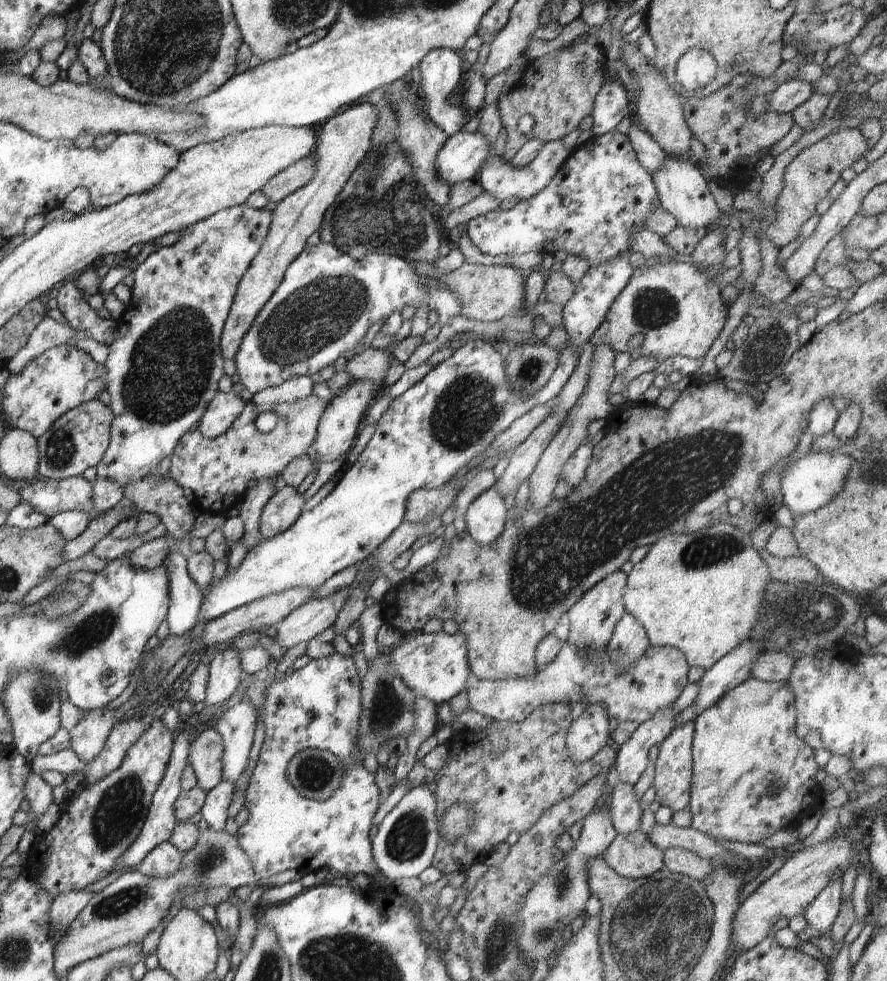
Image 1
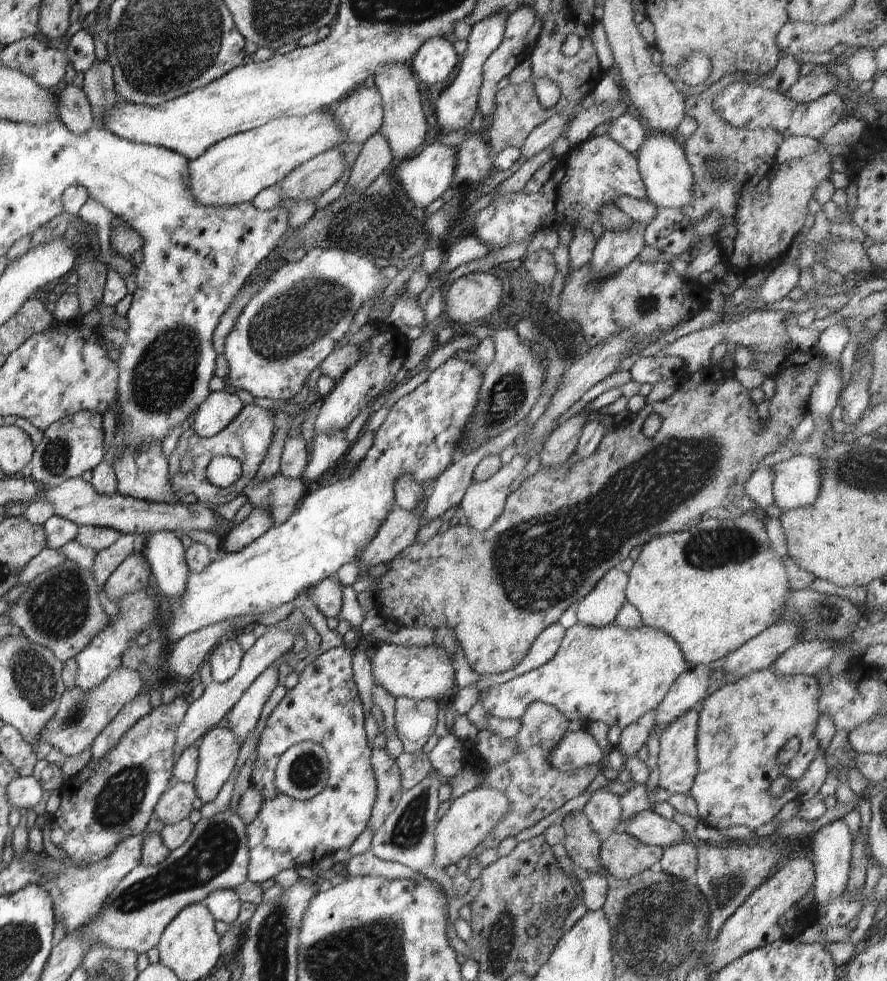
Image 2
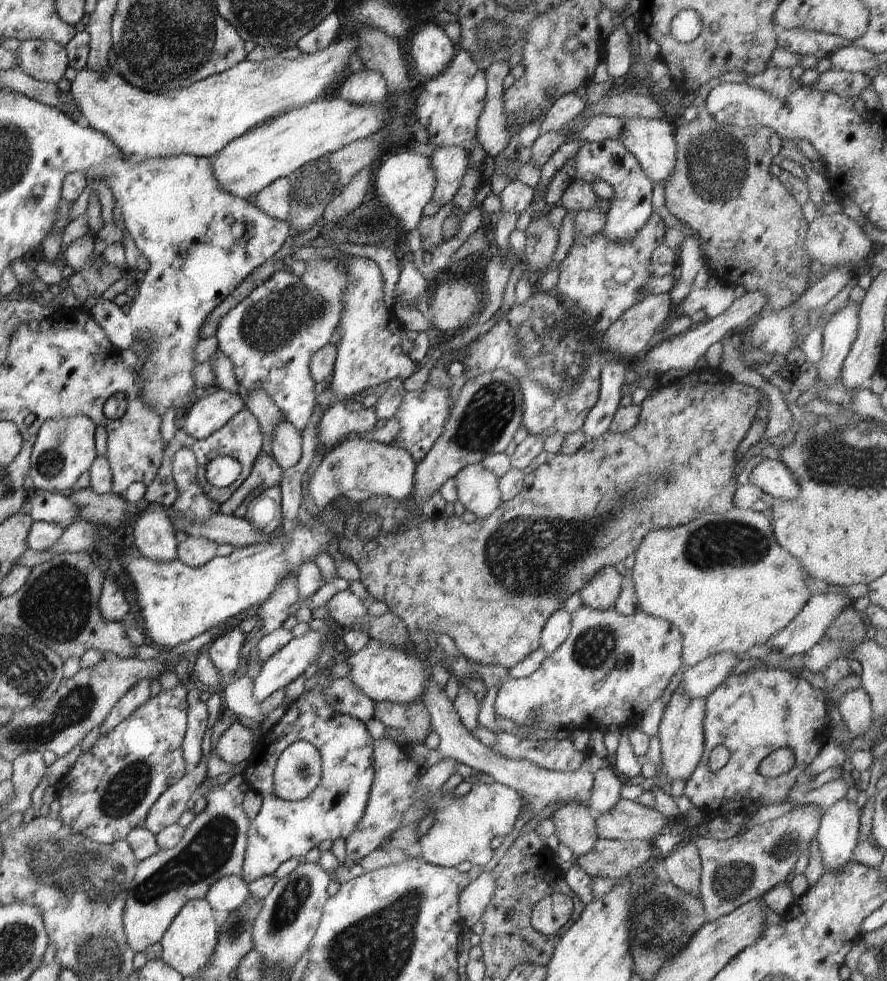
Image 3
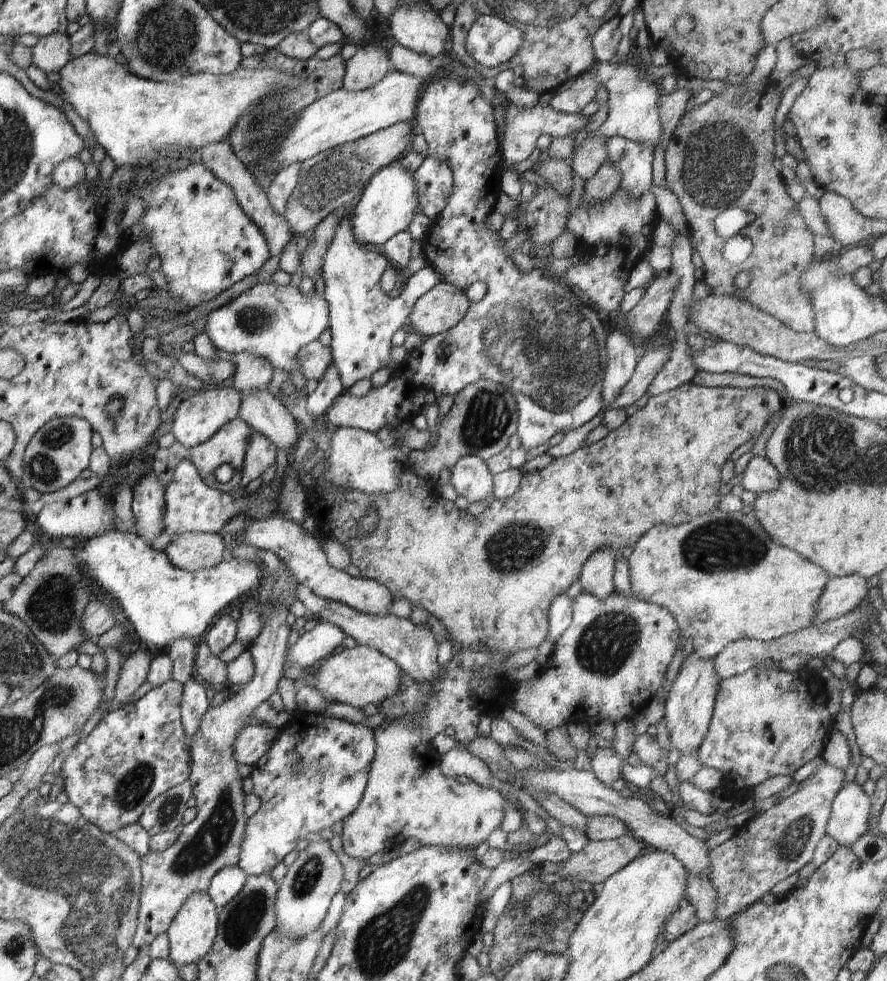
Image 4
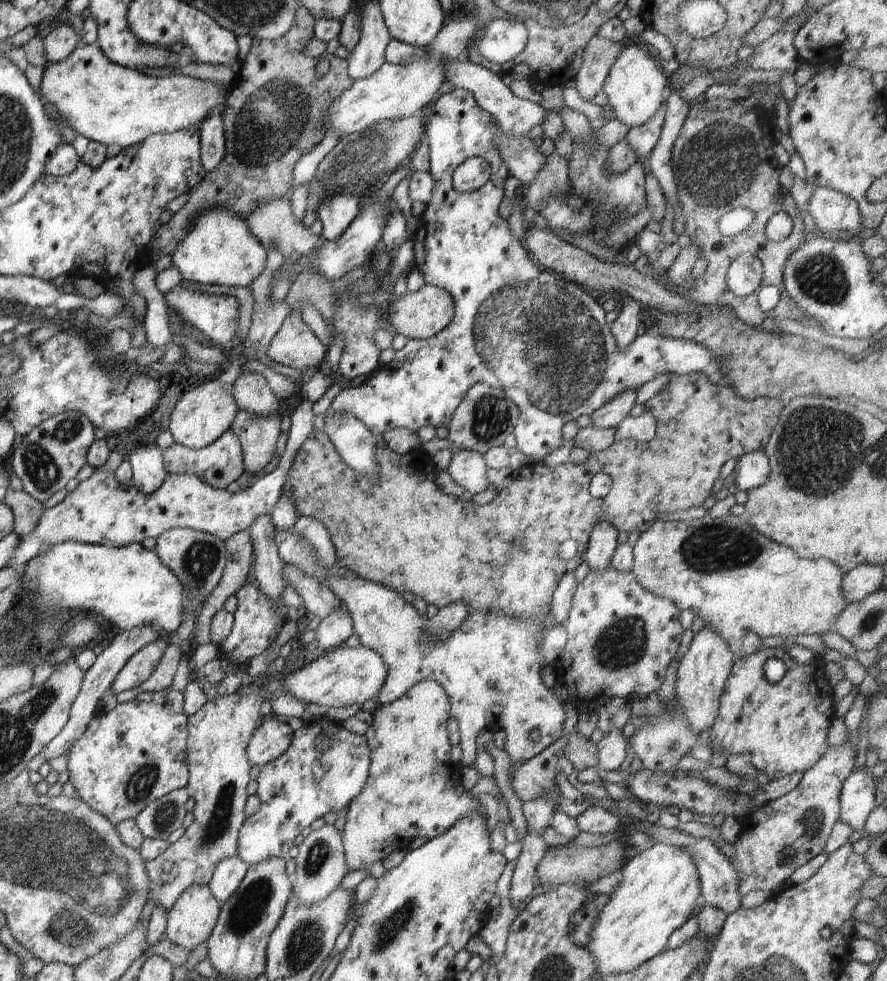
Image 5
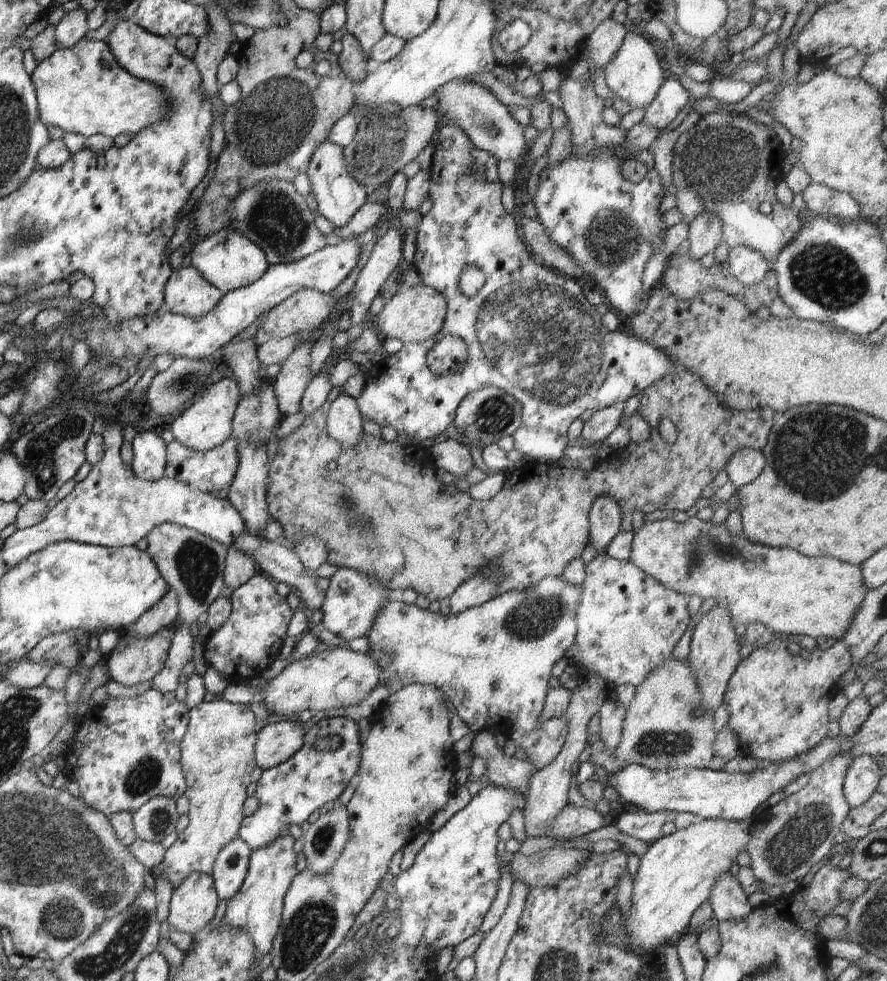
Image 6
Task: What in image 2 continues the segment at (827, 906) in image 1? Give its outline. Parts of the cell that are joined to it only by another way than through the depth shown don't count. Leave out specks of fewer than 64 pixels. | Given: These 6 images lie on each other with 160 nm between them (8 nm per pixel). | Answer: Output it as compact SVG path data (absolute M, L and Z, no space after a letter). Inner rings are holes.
M844 819L830 822L822 826L816 834L812 836L812 862L815 871L815 890L811 902L818 906L830 904L838 896L842 896L846 889L846 882L849 878L851 866L851 853L853 848L853 836Z

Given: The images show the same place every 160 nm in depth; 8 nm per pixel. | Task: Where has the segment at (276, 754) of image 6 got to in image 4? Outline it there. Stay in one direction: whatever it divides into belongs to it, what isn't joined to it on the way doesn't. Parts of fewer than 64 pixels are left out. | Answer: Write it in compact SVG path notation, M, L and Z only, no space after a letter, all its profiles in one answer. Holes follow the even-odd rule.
M252 722L244 726L234 740L234 760L240 764L253 766L270 750L272 742L278 738L279 729L264 722Z

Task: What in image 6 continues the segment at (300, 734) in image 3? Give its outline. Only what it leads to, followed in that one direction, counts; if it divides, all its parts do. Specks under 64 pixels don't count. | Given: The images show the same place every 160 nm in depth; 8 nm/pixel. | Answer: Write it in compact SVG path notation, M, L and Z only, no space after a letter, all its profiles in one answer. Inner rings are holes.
M335 714L325 717L306 730L302 748L292 758L262 773L256 783L258 810L243 818L237 836L253 851L287 834L289 824L300 825L326 802L338 800L360 765L361 743L357 721ZM333 736L340 737L338 748L321 751L315 747L318 739Z

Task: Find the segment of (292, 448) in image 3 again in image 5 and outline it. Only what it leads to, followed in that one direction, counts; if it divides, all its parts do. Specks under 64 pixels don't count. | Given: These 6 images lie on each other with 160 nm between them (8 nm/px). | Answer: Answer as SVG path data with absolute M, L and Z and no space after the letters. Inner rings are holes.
M245 371L235 380L234 398L242 410L259 415L283 412L283 402L272 392L266 373Z

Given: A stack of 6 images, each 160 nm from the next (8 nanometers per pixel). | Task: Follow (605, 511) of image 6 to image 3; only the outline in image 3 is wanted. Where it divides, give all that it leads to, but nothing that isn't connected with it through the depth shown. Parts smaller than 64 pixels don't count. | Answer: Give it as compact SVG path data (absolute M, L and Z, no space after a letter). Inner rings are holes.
M614 567L602 568L580 590L579 596L583 605L600 612L615 608L624 587L622 582L624 577L618 574Z

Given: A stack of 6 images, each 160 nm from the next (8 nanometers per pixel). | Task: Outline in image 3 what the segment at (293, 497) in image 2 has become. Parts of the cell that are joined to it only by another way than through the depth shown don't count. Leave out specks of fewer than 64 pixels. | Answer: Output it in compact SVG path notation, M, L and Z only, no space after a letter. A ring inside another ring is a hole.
M264 451L260 452L260 456L256 458L254 466L251 468L250 475L246 481L232 494L230 502L234 504L234 508L239 508L253 489L265 488L270 486L280 486L282 480L283 469L276 463L276 460Z

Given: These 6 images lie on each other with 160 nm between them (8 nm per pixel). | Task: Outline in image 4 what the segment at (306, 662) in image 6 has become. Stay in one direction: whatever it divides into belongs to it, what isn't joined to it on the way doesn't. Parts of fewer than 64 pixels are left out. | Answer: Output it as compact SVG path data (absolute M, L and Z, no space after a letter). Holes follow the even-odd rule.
M358 645L351 650L344 649L340 654L333 655L328 657L322 666L318 666L318 670L314 673L316 682L313 687L326 700L350 704L354 708L361 709L366 705L379 705L400 690L401 669L394 660L384 656L378 650Z

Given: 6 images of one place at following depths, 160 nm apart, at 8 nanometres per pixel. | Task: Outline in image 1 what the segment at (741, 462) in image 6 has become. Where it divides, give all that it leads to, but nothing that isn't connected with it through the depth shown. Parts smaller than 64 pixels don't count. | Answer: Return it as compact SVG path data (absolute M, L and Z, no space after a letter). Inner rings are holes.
M830 451L808 453L797 462L790 464L781 479L781 497L783 506L788 508L794 517L804 516L823 508L844 490L844 482L854 464L854 459L842 454L830 454Z

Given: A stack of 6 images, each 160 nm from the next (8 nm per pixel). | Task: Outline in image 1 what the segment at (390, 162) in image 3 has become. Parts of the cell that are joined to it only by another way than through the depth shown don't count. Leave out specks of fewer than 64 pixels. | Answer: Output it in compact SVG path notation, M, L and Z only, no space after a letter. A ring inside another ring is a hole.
M464 132L448 138L434 160L438 178L446 184L458 184L476 179L482 164L490 154L490 144L480 132Z

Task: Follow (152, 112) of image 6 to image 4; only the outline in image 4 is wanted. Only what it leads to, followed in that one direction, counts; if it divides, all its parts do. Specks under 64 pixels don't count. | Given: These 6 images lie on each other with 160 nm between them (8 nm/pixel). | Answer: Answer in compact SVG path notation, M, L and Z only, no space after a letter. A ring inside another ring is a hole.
M96 52L86 53L70 59L60 70L60 79L56 83L60 86L61 96L72 106L75 112L88 122L92 134L106 153L116 161L118 167L144 167L157 159L162 153L169 153L172 149L200 150L207 144L212 144L226 138L234 128L240 115L251 108L254 103L261 101L263 96L276 89L283 89L290 85L297 85L299 77L284 74L274 69L264 69L255 66L252 69L238 67L227 75L200 73L188 75L173 83L165 83L142 78L126 69L108 55Z

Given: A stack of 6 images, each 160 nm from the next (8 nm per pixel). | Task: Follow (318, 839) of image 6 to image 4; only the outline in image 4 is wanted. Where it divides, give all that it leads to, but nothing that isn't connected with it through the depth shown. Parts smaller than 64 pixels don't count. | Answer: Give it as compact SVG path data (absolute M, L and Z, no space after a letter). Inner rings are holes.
M311 841L304 848L300 847L298 857L279 884L275 902L275 929L285 937L297 939L320 928L320 923L326 918L330 900L340 891L342 881L342 863L334 854L329 841Z

